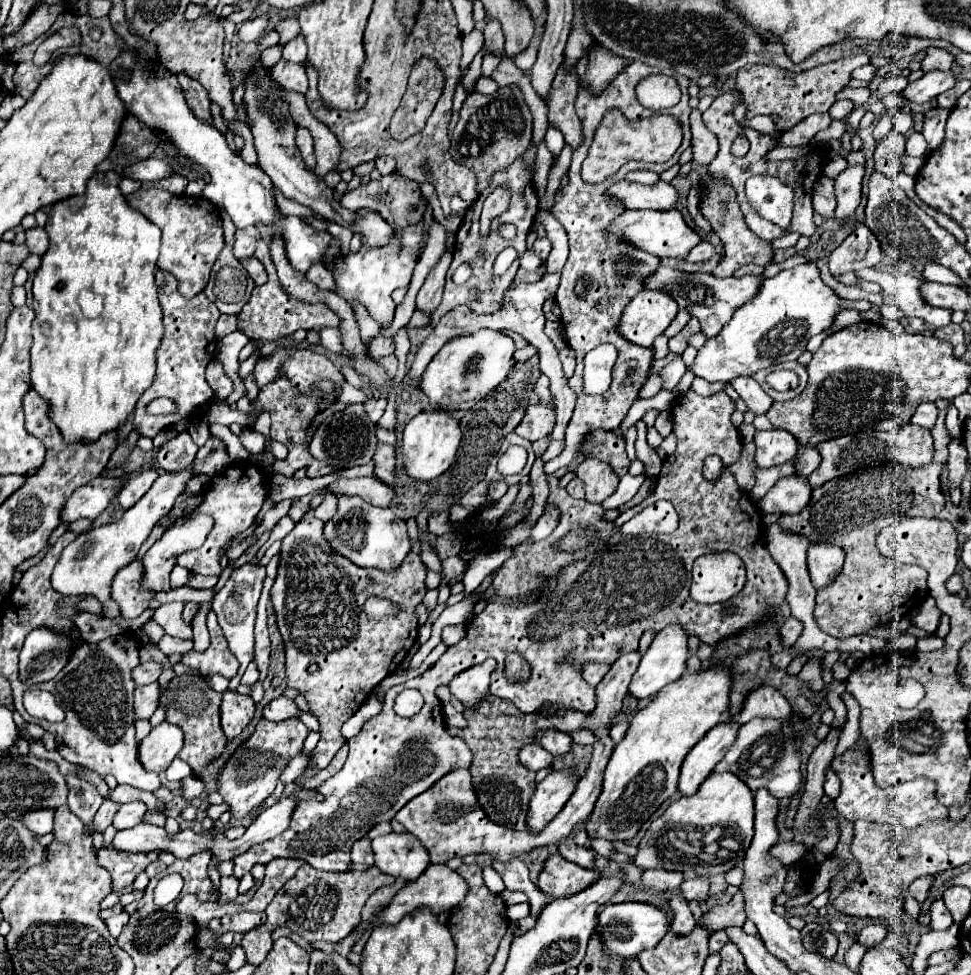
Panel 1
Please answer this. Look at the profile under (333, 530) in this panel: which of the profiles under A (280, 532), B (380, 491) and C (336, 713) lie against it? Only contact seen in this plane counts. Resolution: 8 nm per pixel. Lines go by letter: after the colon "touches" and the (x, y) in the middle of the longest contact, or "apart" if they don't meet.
A: apart
B: touches (363, 500)
C: touches (355, 563)

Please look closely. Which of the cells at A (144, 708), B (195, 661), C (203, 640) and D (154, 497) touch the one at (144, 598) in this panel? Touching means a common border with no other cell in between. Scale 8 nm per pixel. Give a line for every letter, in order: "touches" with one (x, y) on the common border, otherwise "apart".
A: apart
B: apart
C: apart
D: touches (112, 582)

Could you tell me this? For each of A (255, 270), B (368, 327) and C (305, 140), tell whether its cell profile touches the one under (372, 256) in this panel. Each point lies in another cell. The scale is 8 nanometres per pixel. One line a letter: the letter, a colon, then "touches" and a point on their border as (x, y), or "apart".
A: apart
B: touches (368, 313)
C: apart

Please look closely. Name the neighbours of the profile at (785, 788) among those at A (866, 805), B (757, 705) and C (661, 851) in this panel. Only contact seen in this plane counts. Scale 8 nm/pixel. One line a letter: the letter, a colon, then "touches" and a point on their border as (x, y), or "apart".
A: apart
B: touches (768, 717)
C: touches (736, 777)

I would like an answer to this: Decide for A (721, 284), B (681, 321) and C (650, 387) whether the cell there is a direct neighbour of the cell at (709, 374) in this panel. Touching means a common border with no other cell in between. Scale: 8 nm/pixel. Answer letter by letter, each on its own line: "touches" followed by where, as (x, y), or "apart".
A: touches (736, 310)
B: apart
C: apart

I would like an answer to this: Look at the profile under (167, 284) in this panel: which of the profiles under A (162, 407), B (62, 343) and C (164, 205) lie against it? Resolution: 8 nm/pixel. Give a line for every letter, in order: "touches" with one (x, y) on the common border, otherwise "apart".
A: touches (161, 414)
B: touches (159, 341)
C: touches (177, 284)

